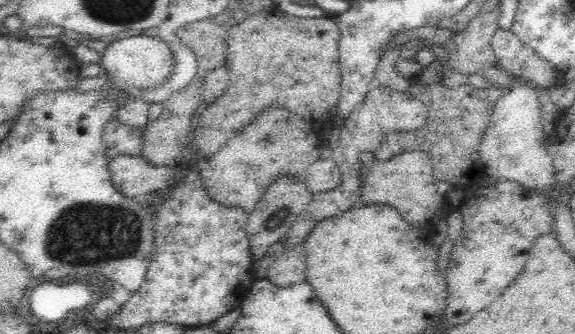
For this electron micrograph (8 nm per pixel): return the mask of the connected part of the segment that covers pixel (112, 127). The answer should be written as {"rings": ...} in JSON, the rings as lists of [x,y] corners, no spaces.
{"rings":[[[119,119],[105,123],[102,139],[107,148],[119,150],[121,155],[140,156],[143,146],[144,128],[125,126]]]}

